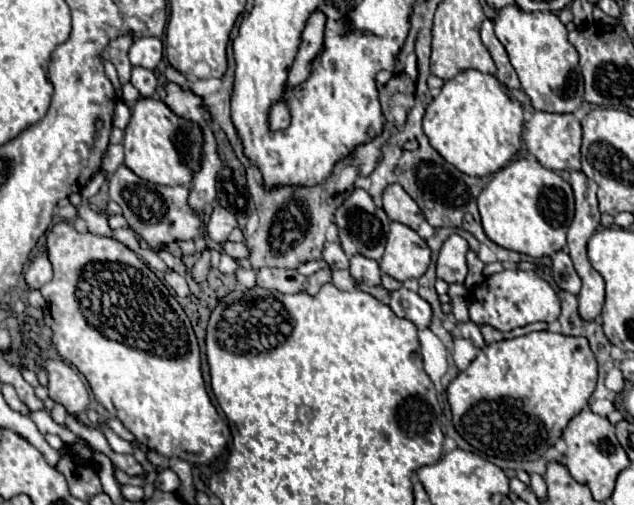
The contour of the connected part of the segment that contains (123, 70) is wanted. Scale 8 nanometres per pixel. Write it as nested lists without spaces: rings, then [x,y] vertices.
[[[120,36],[116,40],[112,40],[104,52],[102,52],[102,58],[104,60],[110,60],[116,70],[118,70],[118,78],[120,78],[120,84],[126,84],[130,82],[130,72],[132,72],[132,64],[128,60],[128,50],[132,46],[132,36]]]

